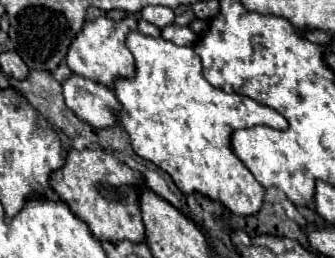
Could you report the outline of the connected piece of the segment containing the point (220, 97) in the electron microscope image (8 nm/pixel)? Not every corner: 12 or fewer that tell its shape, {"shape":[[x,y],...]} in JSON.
{"shape":[[126,38],[120,124],[184,192],[256,214],[264,188],[232,152],[238,128],[286,130],[226,94],[192,48]]}

